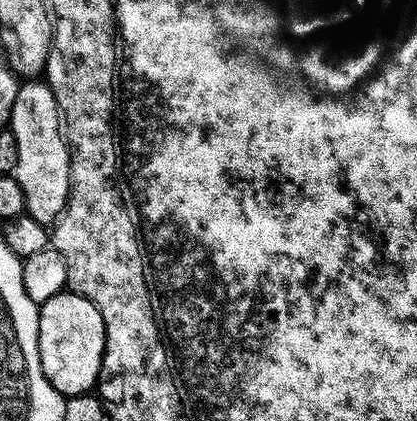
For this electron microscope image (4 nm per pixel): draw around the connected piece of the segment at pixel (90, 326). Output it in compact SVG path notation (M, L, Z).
M65 291L46 299L40 305L38 319L38 355L42 375L65 397L82 397L91 394L100 380L104 358L106 331L98 307L80 293Z

